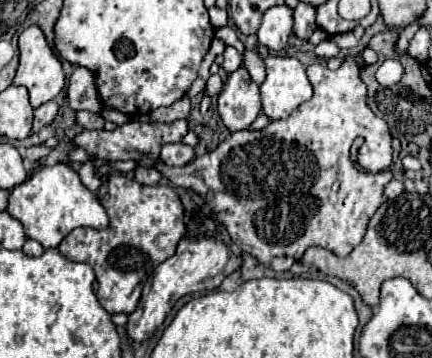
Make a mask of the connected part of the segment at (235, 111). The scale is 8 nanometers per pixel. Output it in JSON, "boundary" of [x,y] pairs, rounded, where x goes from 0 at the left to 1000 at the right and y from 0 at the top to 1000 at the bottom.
{"boundary":[[[556,184],[537,201],[519,235],[514,263],[505,268],[505,318],[519,352],[532,369],[574,358],[602,318],[602,251],[597,235],[579,218],[574,196]]]}

